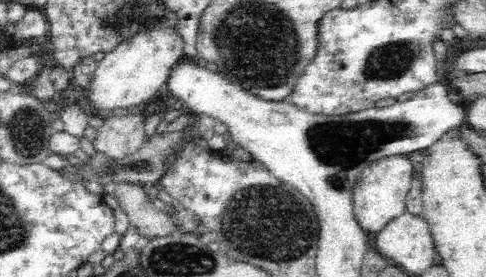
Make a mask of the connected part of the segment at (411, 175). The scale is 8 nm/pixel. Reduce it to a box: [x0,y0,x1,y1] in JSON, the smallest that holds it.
[354,154,418,234]

